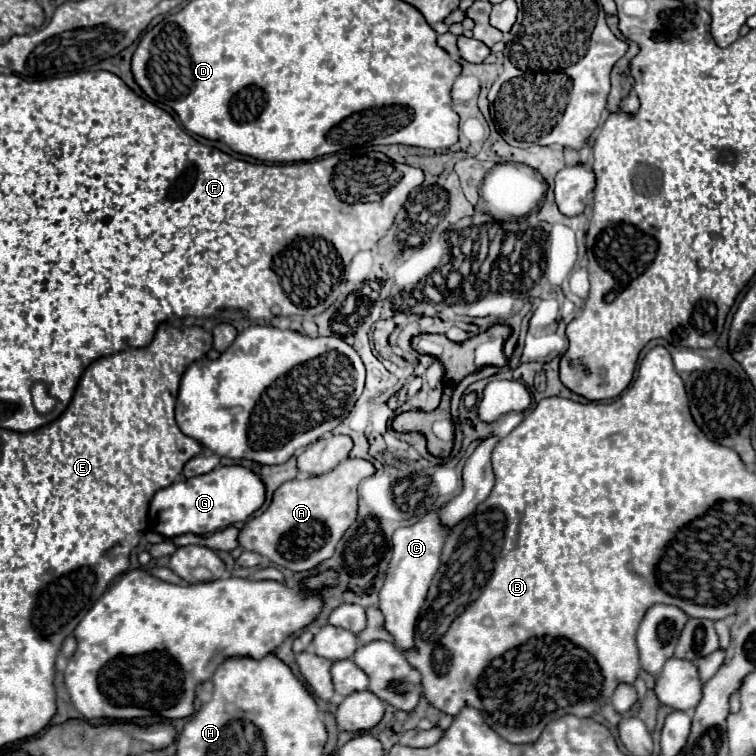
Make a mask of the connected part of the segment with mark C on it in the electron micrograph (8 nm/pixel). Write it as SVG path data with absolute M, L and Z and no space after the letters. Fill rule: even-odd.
M427 514L417 524L399 528L393 534L393 558L385 584L379 592L379 610L385 616L385 630L395 638L395 646L401 652L407 652L415 646L415 622L425 602L429 584L439 568L439 556L445 542L447 530L439 524L439 514Z

